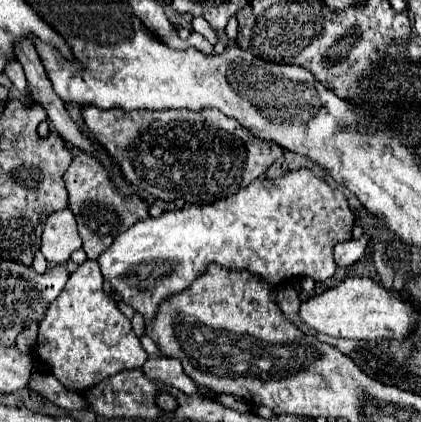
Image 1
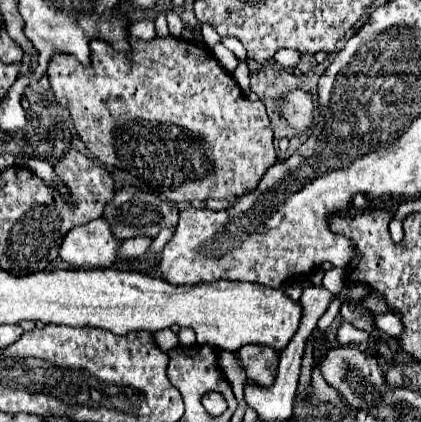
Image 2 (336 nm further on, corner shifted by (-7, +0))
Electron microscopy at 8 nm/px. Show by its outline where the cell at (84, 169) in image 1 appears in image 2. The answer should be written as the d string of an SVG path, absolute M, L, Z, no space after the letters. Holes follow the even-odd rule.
M122 188L120 190L120 198L118 192L114 196L114 200L106 206L104 210L104 220L110 224L112 232L116 238L126 240L126 238L134 238L134 236L150 236L156 238L158 232L166 226L176 226L178 224L178 208L166 200L160 200L154 194L142 192L138 188Z

